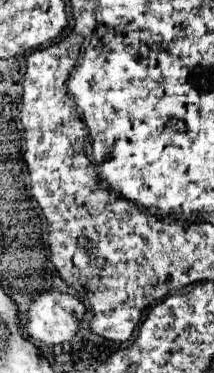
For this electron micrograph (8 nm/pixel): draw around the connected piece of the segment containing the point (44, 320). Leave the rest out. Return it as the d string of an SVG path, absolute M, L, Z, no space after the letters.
M48 290L32 300L24 330L32 340L62 344L76 334L84 312L86 308L76 296Z

